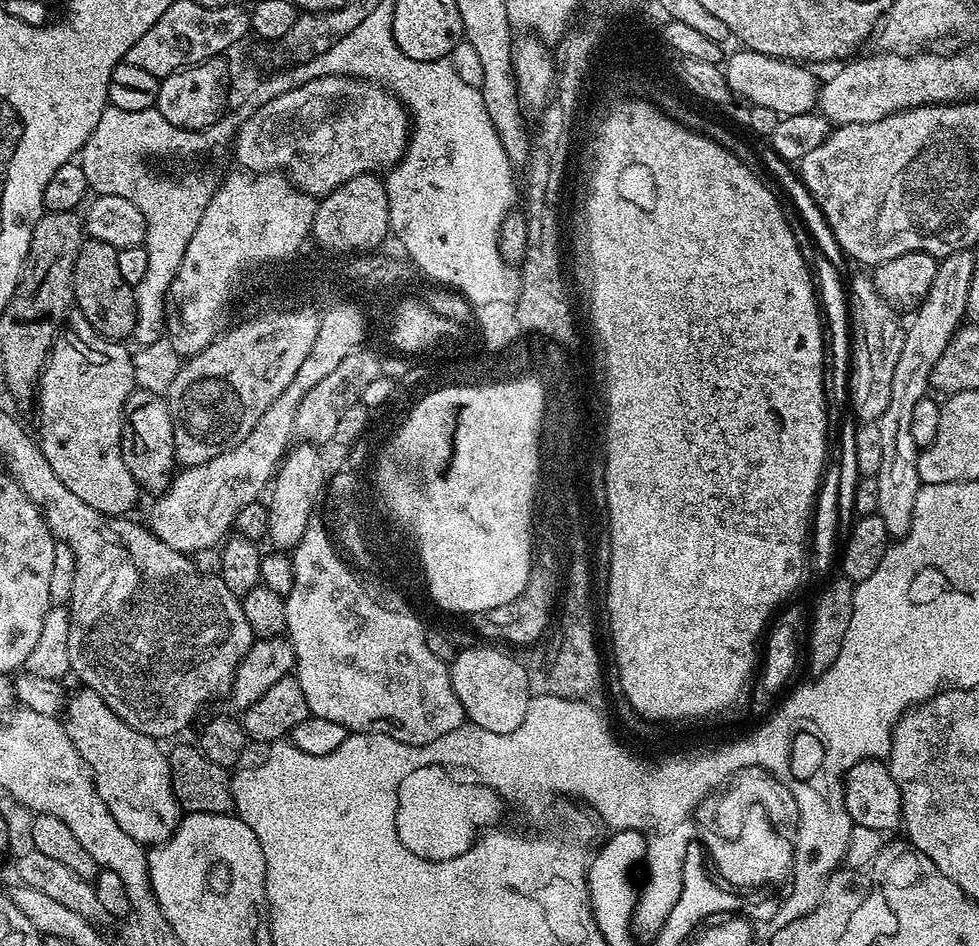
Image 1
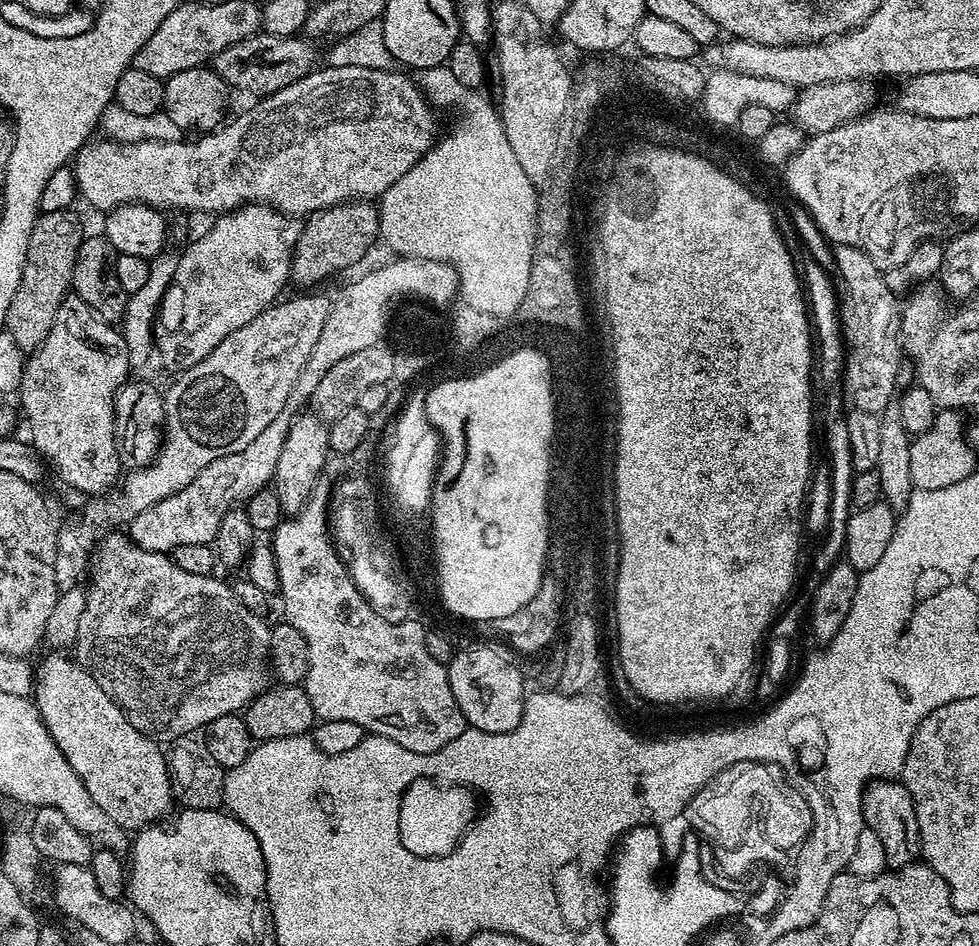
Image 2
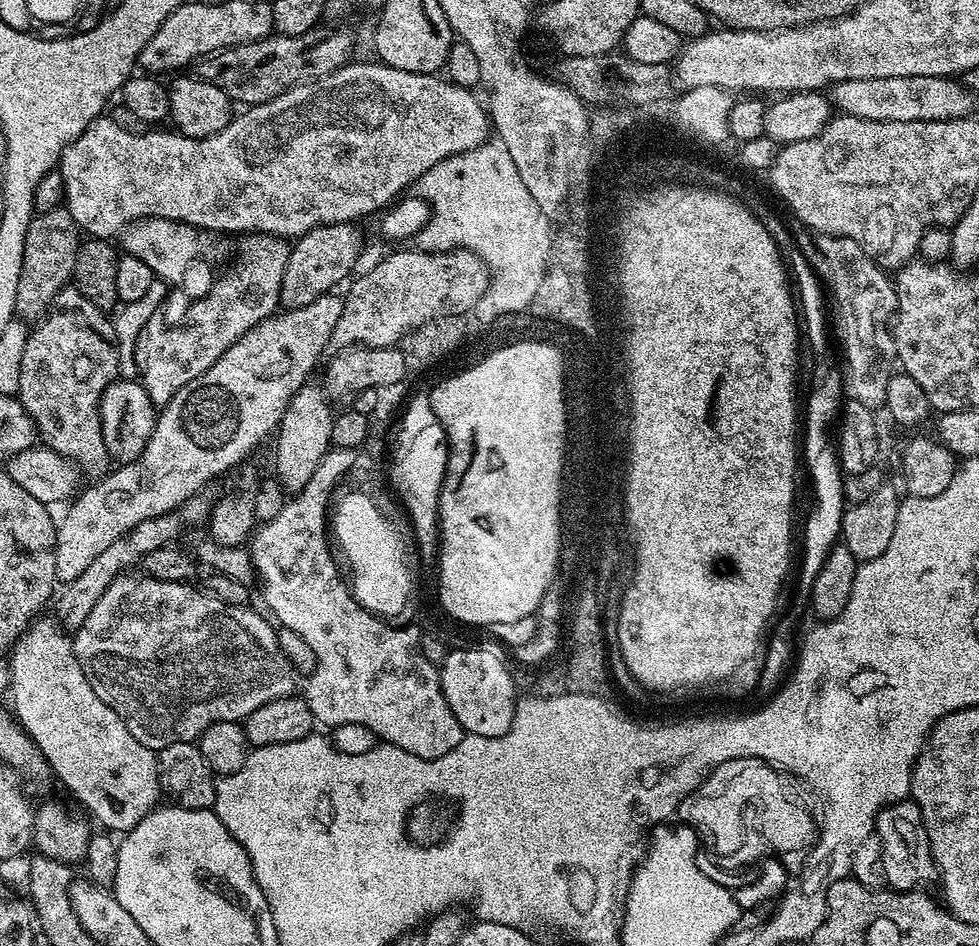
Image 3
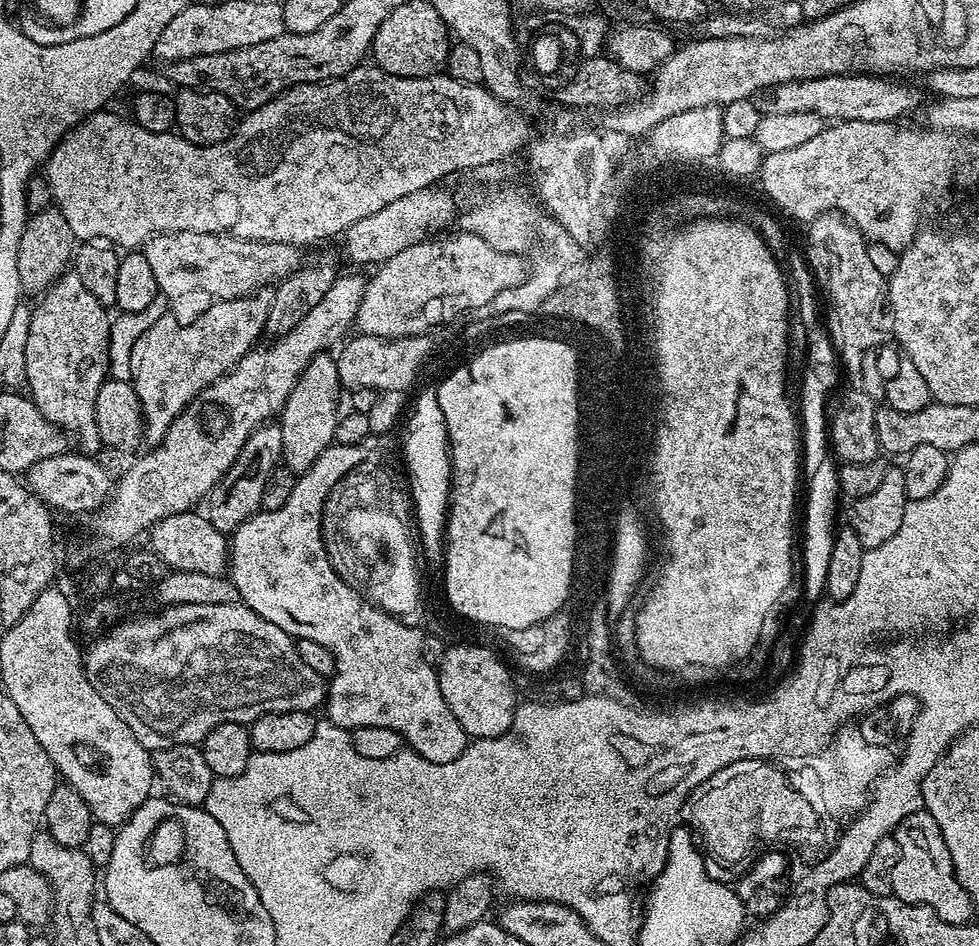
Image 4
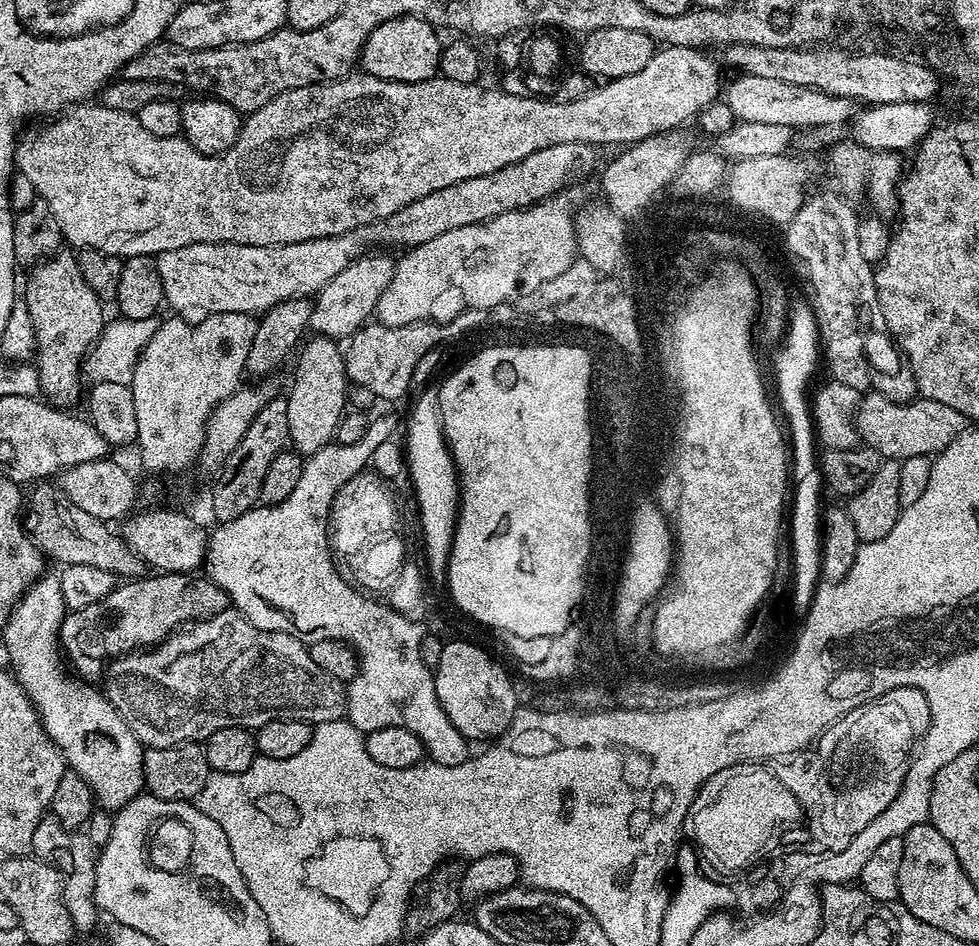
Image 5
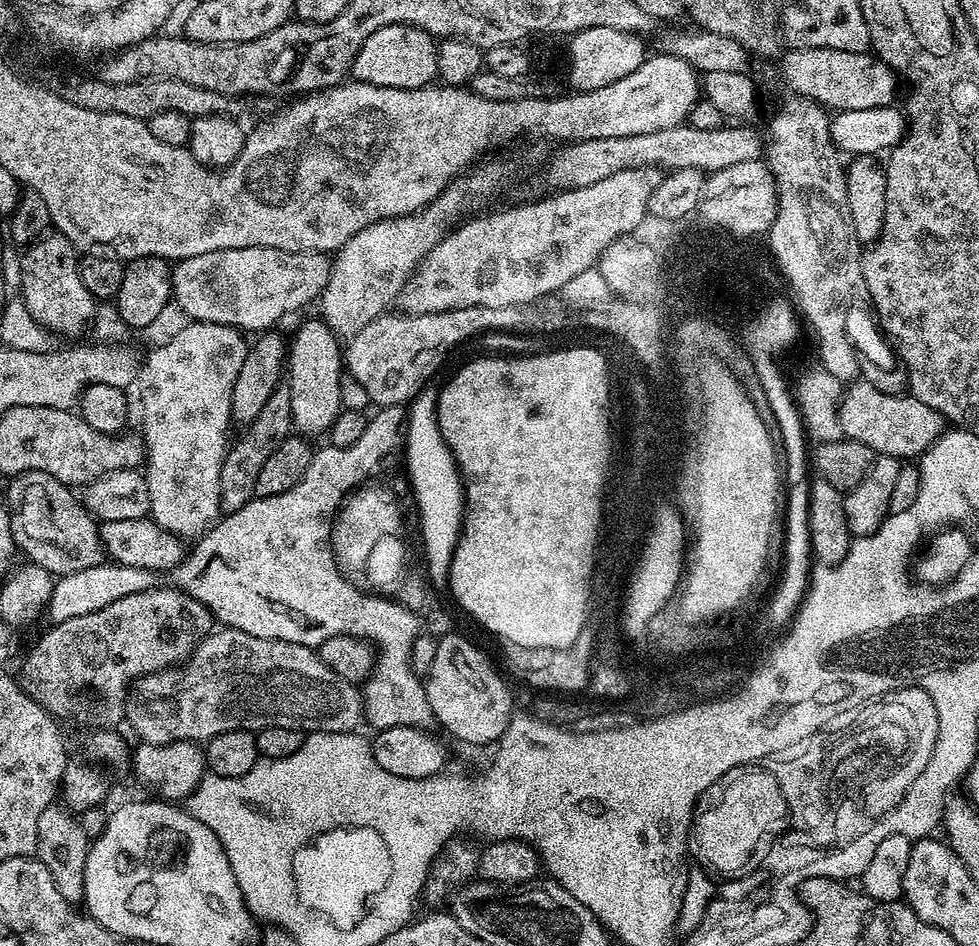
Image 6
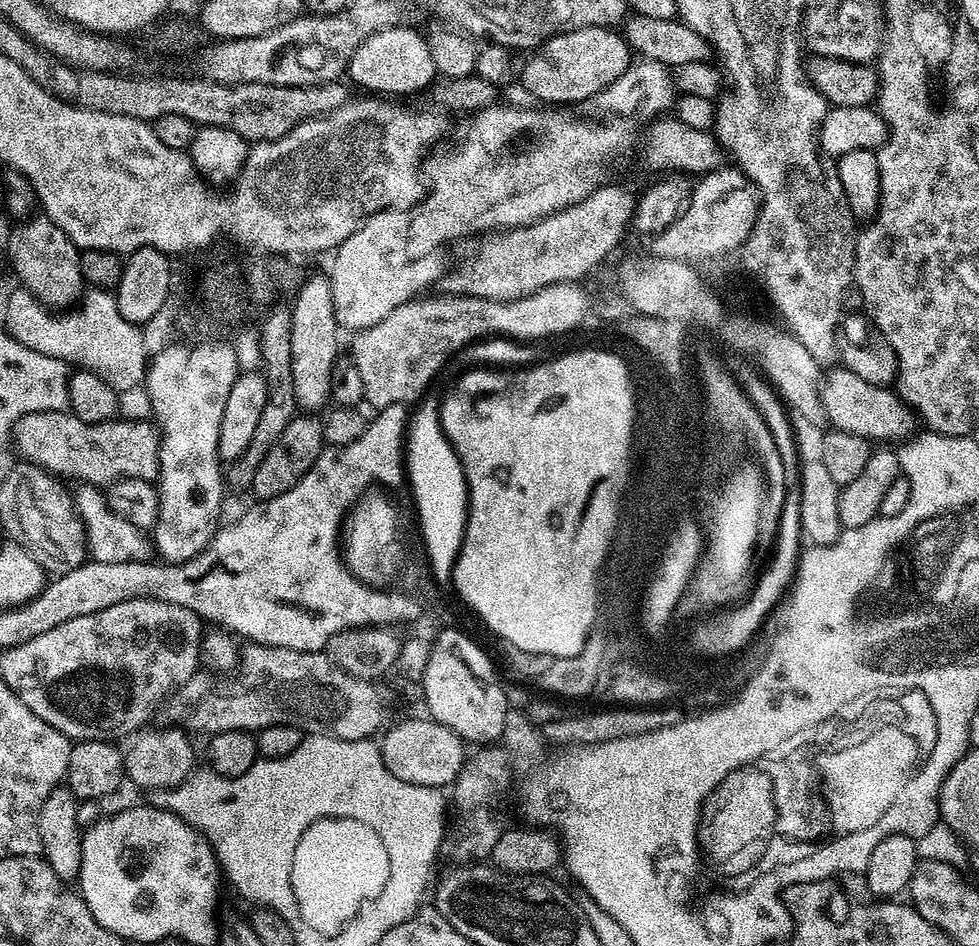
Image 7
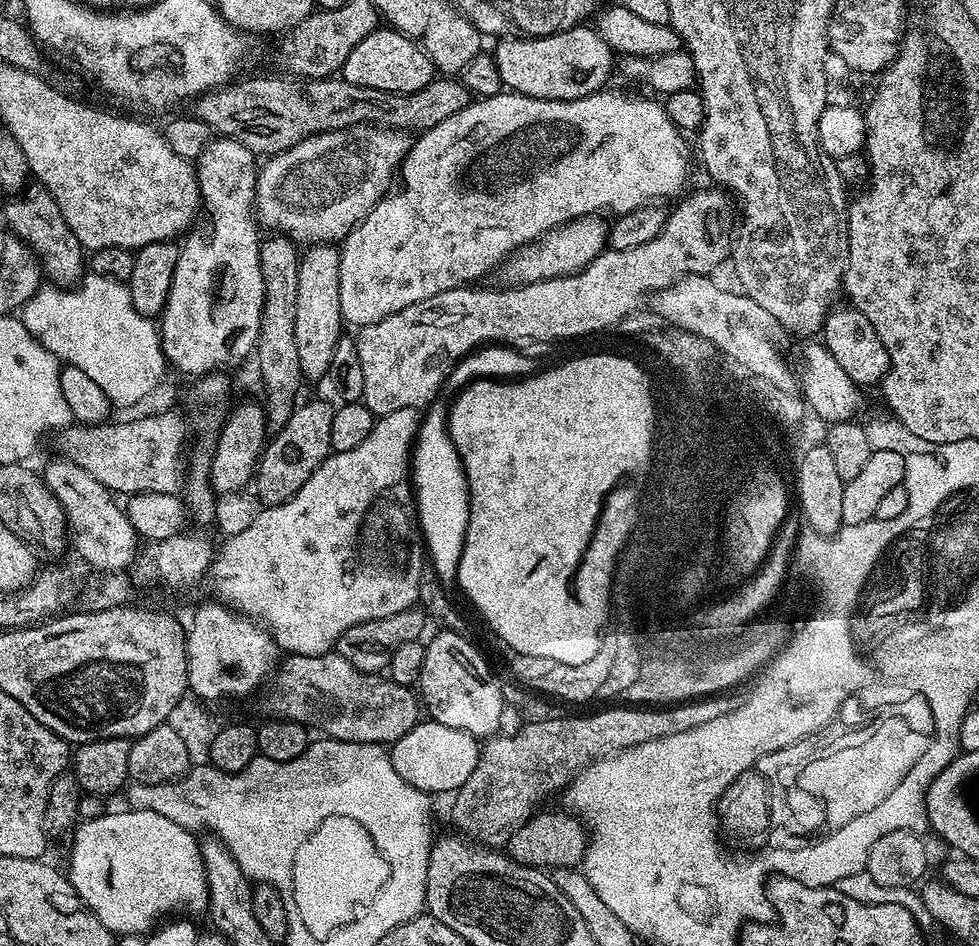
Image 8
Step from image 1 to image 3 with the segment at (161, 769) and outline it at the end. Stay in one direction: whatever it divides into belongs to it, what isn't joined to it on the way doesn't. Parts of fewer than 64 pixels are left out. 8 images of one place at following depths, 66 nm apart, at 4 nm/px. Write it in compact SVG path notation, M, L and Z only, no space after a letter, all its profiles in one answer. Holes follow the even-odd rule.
M44 614L33 620L10 649L8 668L12 672L11 711L39 748L47 767L52 767L61 782L72 791L73 798L88 810L87 815L109 833L129 832L157 807L159 800L156 799L161 799L157 753L142 746L142 742L138 742L138 738L130 734L124 719L110 706L106 706L106 702L102 702L98 694L94 694L94 686L90 686L76 652L72 649L72 636L55 615L48 615Z

